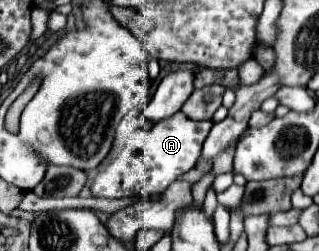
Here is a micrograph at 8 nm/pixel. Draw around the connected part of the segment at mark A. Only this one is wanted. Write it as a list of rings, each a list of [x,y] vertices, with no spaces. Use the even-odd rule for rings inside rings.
[[[177,112],[163,122],[151,126],[149,130],[134,130],[129,135],[115,136],[112,148],[106,158],[97,167],[95,176],[91,184],[91,194],[101,196],[101,198],[125,198],[125,196],[153,196],[153,194],[163,194],[165,188],[175,182],[181,174],[191,170],[199,156],[201,156],[201,144],[207,138],[209,130],[213,126],[213,120],[191,120],[183,112]]]

